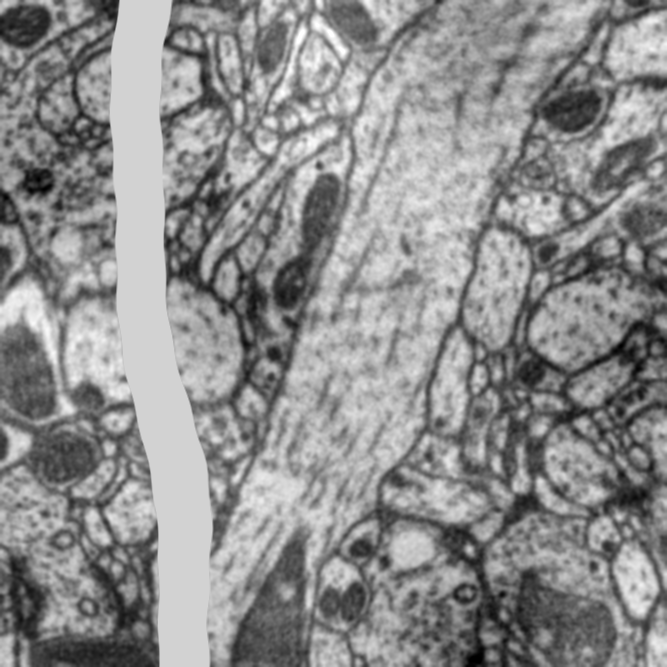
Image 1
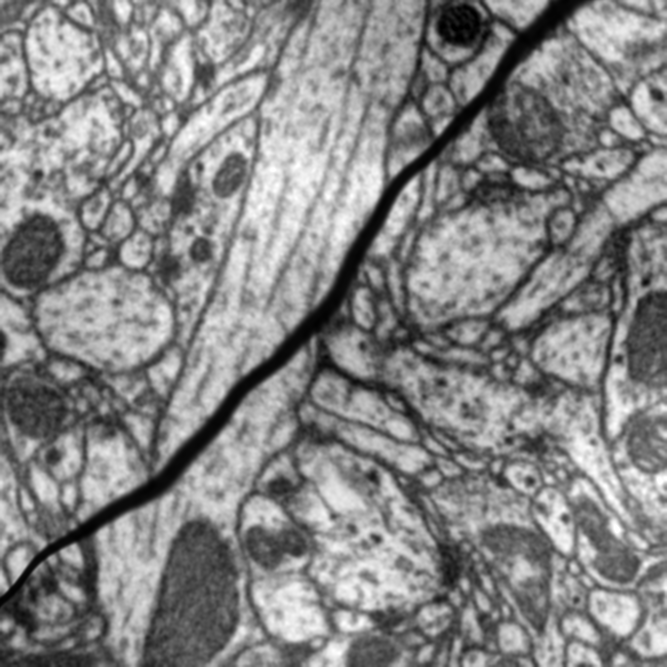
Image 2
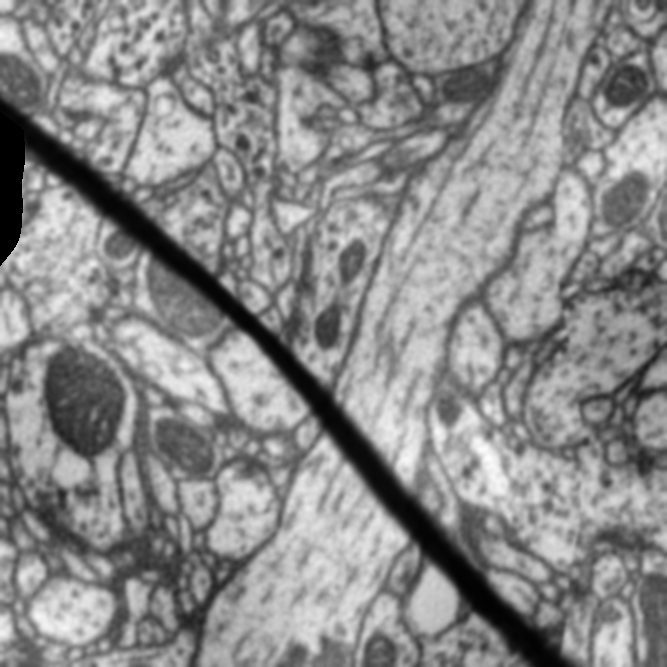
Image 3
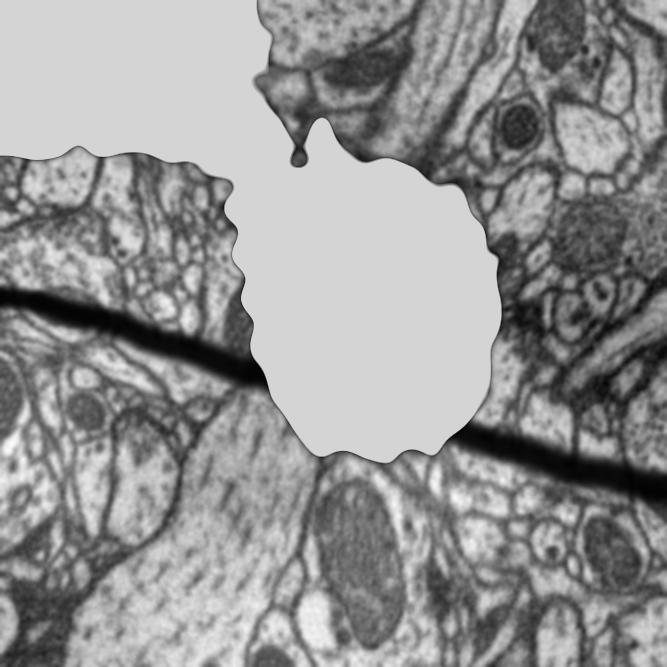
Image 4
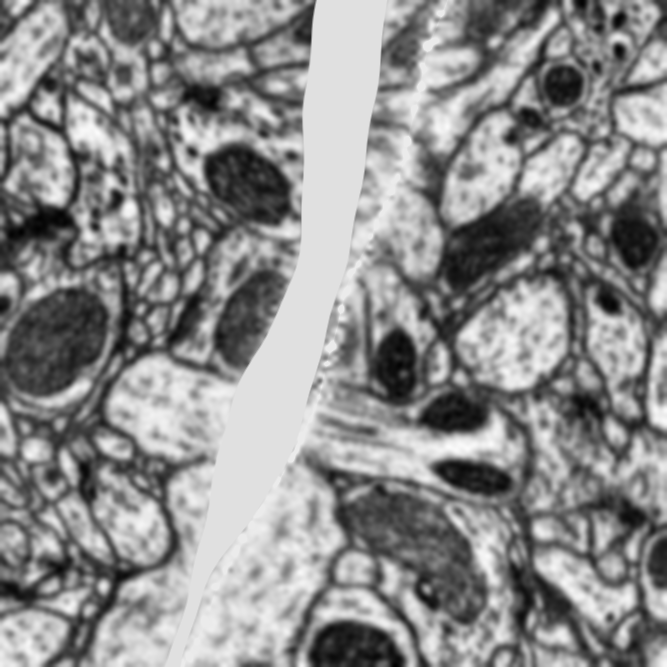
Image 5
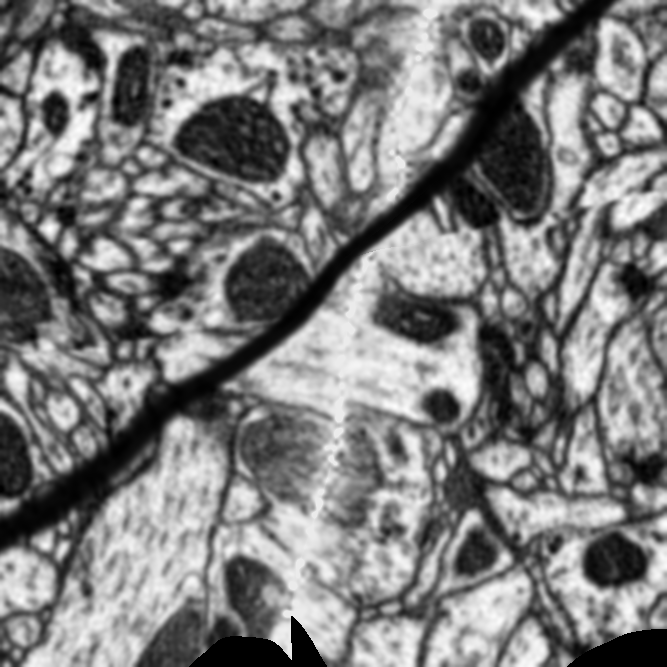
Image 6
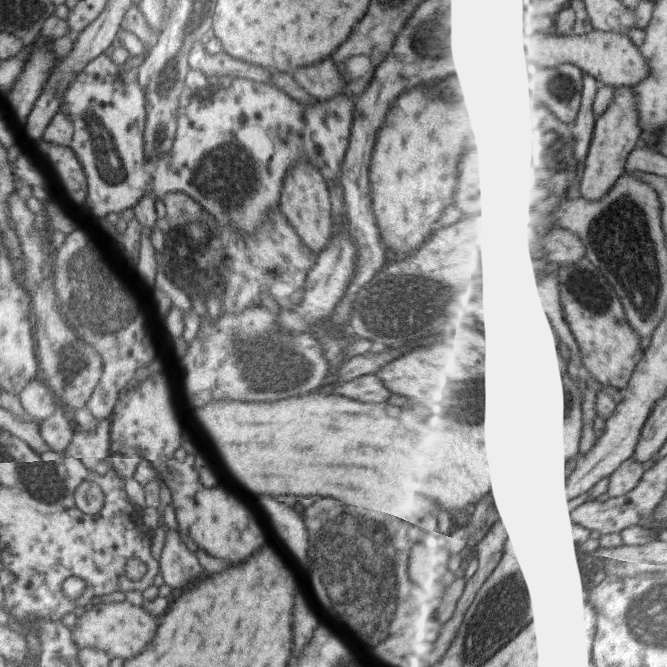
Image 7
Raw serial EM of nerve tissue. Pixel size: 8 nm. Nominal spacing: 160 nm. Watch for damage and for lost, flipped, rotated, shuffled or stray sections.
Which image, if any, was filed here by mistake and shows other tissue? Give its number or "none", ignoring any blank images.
none

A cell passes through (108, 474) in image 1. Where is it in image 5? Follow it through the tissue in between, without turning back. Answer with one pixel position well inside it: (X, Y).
(73, 508)

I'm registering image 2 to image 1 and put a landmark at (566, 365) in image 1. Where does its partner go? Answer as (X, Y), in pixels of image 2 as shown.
(476, 304)

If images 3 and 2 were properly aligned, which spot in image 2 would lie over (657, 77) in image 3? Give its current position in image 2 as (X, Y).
(503, 23)

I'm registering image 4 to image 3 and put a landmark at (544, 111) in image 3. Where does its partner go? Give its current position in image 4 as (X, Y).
(432, 113)

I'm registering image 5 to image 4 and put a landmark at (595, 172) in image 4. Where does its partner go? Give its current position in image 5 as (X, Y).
(635, 131)

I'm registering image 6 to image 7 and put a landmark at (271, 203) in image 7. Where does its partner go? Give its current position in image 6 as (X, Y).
(282, 143)

